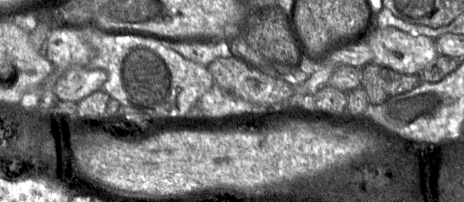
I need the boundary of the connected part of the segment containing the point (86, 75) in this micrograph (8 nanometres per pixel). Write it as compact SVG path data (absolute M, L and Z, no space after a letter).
M69 68L58 76L54 93L61 101L78 103L101 90L107 77L107 72L102 69Z

